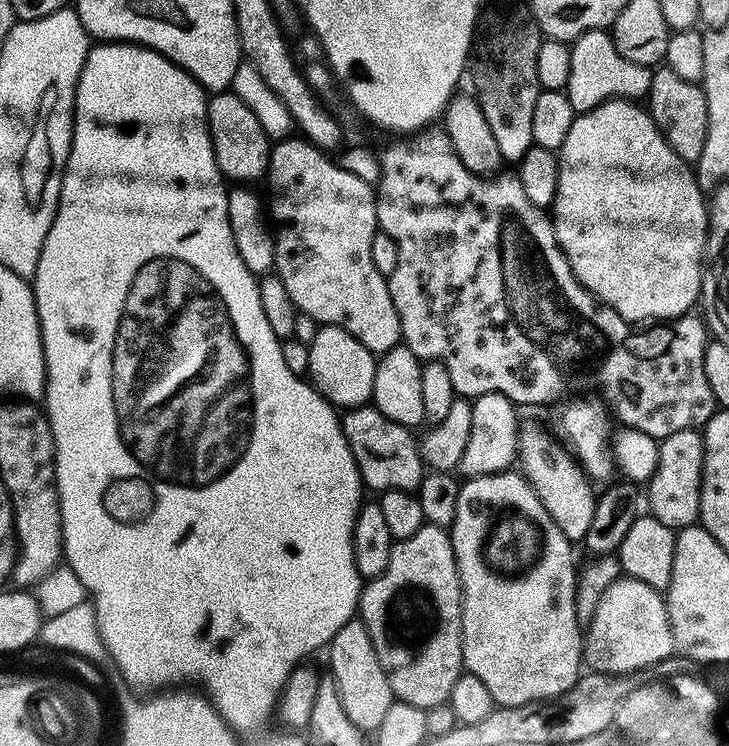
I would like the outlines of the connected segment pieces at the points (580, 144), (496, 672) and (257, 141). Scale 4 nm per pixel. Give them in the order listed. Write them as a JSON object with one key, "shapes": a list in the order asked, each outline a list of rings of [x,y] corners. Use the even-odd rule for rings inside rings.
{"shapes":[[[[608,100],[605,104],[579,113],[576,121],[570,126],[570,134],[566,134],[566,142],[558,149],[558,190],[550,209],[552,225],[556,231],[558,242],[582,286],[590,290],[601,304],[610,306],[622,319],[629,322],[667,322],[677,316],[691,313],[700,300],[700,281],[704,278],[704,257],[708,246],[708,213],[705,189],[696,180],[695,171],[666,142],[666,138],[658,130],[647,107],[631,100]]],[[[516,470],[490,474],[489,476],[474,476],[465,479],[460,486],[458,494],[458,510],[454,514],[454,522],[450,529],[452,545],[454,546],[454,558],[460,571],[460,586],[464,601],[464,666],[467,671],[473,672],[483,684],[486,690],[490,690],[493,701],[497,705],[509,708],[519,704],[529,704],[535,700],[552,700],[555,696],[561,696],[566,690],[573,688],[580,681],[582,669],[580,660],[586,656],[586,640],[582,635],[582,626],[576,617],[576,577],[578,575],[578,563],[572,557],[573,541],[558,530],[558,522],[550,518],[546,506],[538,498],[538,494],[530,486],[530,482],[523,474]]],[[[225,90],[208,96],[208,129],[214,146],[214,158],[225,181],[252,182],[248,180],[256,180],[259,176],[261,179],[267,173],[270,151],[268,135],[238,94]]]]}

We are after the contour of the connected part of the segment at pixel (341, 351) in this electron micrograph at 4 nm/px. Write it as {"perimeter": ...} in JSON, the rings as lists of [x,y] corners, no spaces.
{"perimeter":[[[329,324],[317,327],[308,344],[307,379],[313,388],[340,410],[365,407],[372,399],[377,353],[366,350],[354,334]]]}

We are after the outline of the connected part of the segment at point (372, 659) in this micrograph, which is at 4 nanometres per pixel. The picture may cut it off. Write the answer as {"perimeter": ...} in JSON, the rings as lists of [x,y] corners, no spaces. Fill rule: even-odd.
{"perimeter":[[[353,618],[334,634],[332,643],[327,645],[328,664],[332,667],[330,678],[336,683],[338,698],[342,698],[342,706],[348,717],[361,729],[375,730],[379,728],[382,718],[386,718],[386,710],[394,703],[392,687],[386,678],[386,670],[382,670],[382,662],[378,662],[378,654],[374,650],[374,642],[370,642],[370,634],[363,620]]]}

